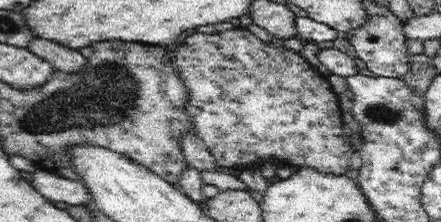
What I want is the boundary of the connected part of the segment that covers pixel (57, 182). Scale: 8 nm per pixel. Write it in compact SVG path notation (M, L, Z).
M37 168L32 178L32 186L48 200L66 202L69 205L84 205L92 202L90 191L78 180L67 179L49 172L45 168Z

